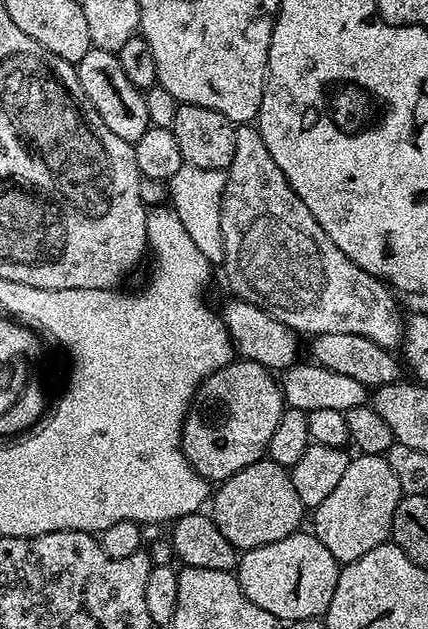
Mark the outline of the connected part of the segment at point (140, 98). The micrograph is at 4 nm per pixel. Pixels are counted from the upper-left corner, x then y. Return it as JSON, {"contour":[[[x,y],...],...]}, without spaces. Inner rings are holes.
{"contour":[[[91,47],[87,50],[87,54],[83,54],[83,58],[75,67],[79,74],[79,86],[83,86],[83,94],[87,94],[91,106],[95,106],[99,118],[107,122],[107,127],[118,138],[123,138],[123,142],[131,145],[136,144],[139,138],[143,138],[145,131],[151,127],[145,92],[136,88],[131,78],[127,78],[117,53]]]}

